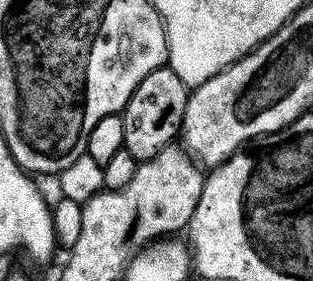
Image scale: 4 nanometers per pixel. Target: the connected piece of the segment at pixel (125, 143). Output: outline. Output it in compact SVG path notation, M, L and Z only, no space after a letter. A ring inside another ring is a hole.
M163 67L152 71L132 91L128 103L122 108L122 147L137 162L152 159L179 136L182 118L187 116L188 87L169 69Z

